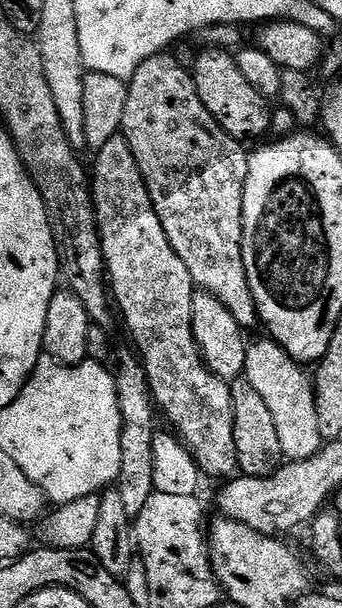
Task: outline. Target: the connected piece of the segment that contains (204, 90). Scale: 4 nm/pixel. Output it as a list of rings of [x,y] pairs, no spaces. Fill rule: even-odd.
[[[206,48],[204,52],[202,50],[195,60],[192,77],[204,108],[212,112],[212,120],[216,120],[216,124],[220,124],[228,136],[247,140],[246,138],[258,138],[271,129],[271,103],[263,94],[256,92],[256,88],[252,88],[244,76],[240,76],[240,68],[236,68],[231,51],[217,48]]]

